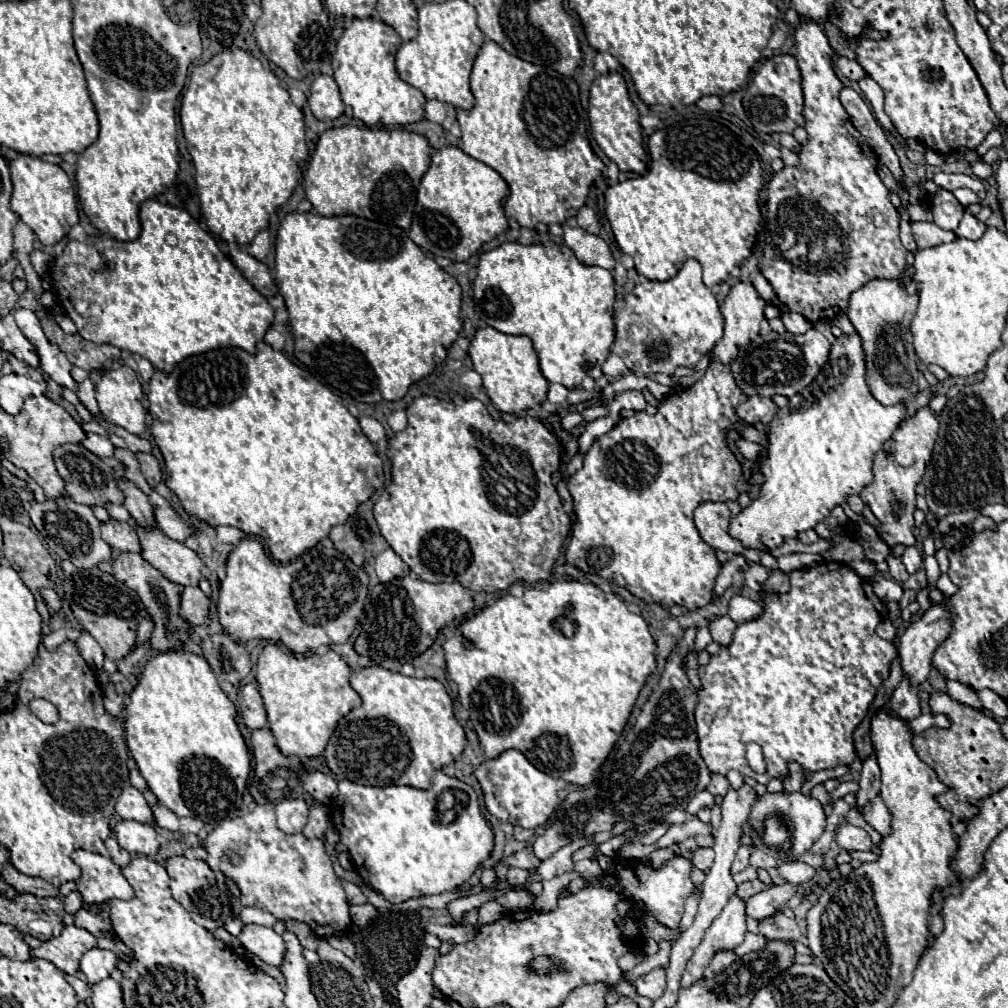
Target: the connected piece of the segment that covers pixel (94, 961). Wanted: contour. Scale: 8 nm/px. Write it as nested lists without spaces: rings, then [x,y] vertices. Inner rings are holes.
[[[91,948],[81,958],[81,972],[87,976],[87,982],[97,984],[107,978],[119,964],[119,956],[111,950]]]

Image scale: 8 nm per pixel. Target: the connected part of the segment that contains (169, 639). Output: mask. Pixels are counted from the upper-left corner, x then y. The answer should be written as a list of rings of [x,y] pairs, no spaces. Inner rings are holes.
[[[123,552],[113,560],[113,576],[139,594],[141,602],[147,608],[147,614],[149,614],[151,622],[155,624],[153,634],[149,638],[151,654],[185,650],[185,642],[187,642],[187,638],[191,638],[191,624],[179,614],[183,586],[167,580],[157,568],[153,568],[147,560],[143,560],[141,554],[131,554],[131,552],[127,552],[127,554]]]

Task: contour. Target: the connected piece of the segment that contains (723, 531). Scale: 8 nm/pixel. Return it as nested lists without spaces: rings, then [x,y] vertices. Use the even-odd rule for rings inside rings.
[[[703,502],[695,510],[695,526],[701,538],[715,550],[727,554],[741,554],[743,544],[729,536],[727,524],[731,520],[731,512],[723,502]]]

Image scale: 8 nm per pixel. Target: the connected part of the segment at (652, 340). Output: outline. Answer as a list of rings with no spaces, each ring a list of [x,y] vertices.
[[[689,258],[675,278],[665,282],[647,280],[625,296],[625,306],[615,318],[617,336],[613,352],[645,350],[663,366],[671,360],[673,370],[677,366],[695,366],[723,338],[723,324],[717,298],[701,282],[701,264]]]

